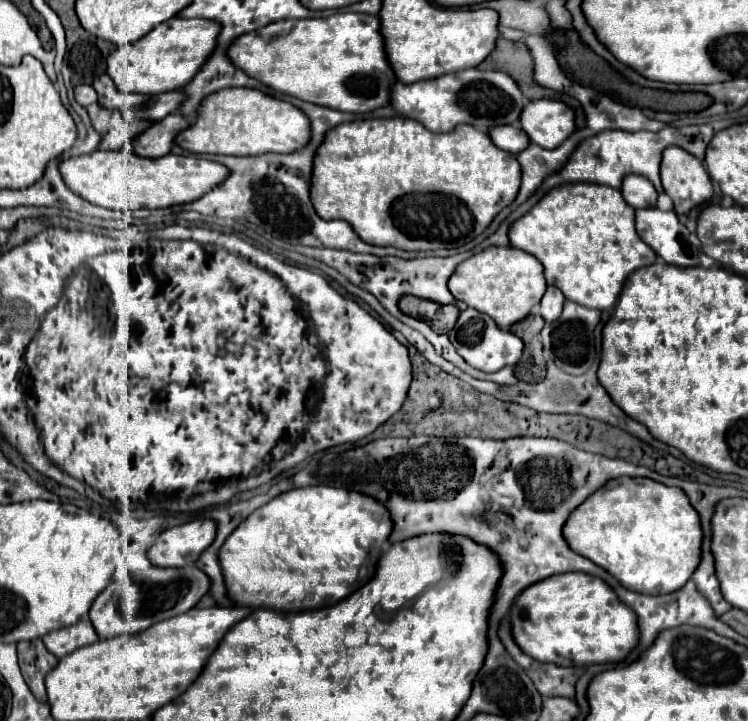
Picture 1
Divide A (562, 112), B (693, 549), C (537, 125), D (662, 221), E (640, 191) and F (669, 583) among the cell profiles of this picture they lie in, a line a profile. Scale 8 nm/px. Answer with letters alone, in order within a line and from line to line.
A C
B F
D
E

